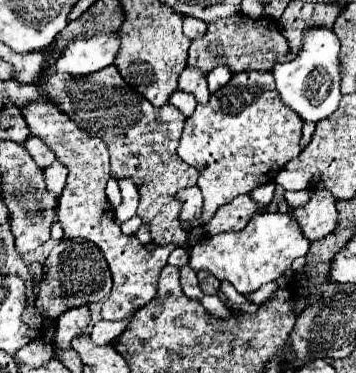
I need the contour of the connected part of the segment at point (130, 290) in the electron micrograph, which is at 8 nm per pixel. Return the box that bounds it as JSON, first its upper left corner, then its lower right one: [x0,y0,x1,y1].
[23,101,175,321]

